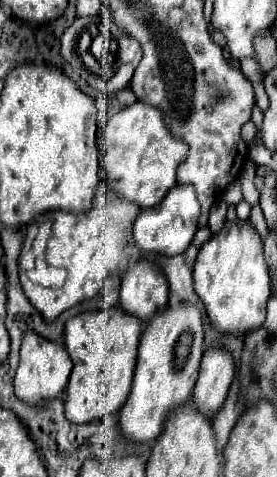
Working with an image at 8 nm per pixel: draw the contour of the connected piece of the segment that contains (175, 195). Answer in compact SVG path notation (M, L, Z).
M176 184L174 188L170 188L170 192L164 196L164 200L158 204L156 210L140 210L134 222L134 242L140 250L146 252L158 252L164 256L184 254L184 250L192 242L194 232L198 230L198 214L200 204L196 200L194 188Z

